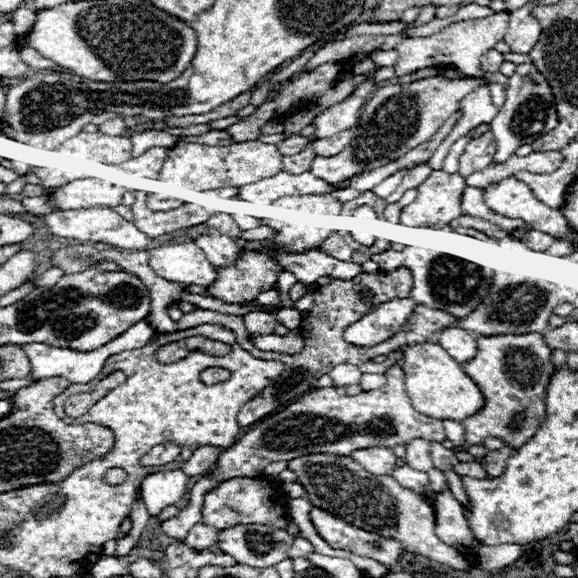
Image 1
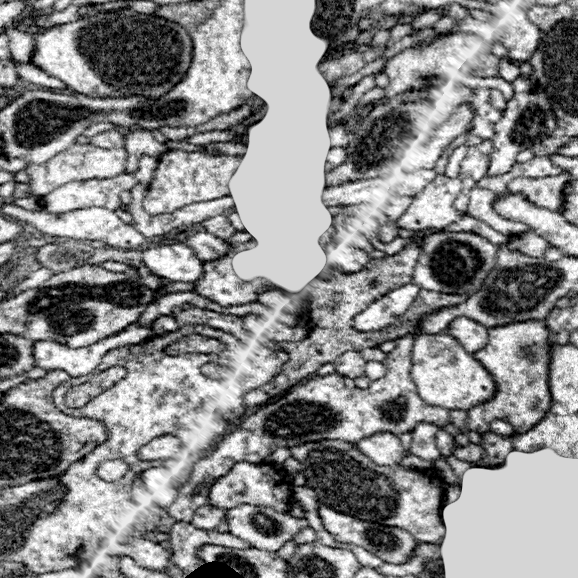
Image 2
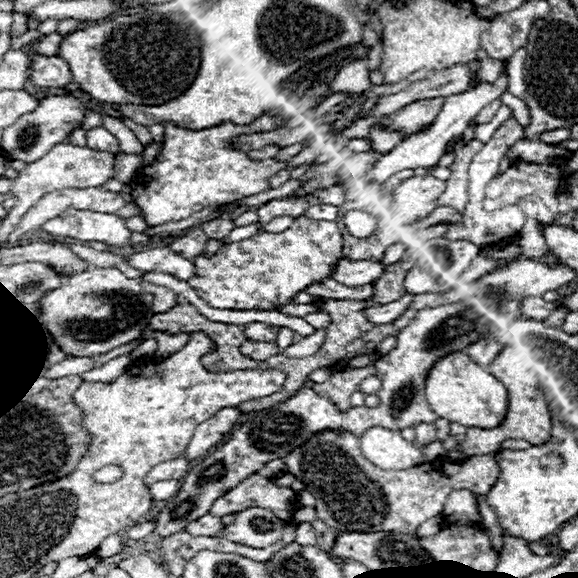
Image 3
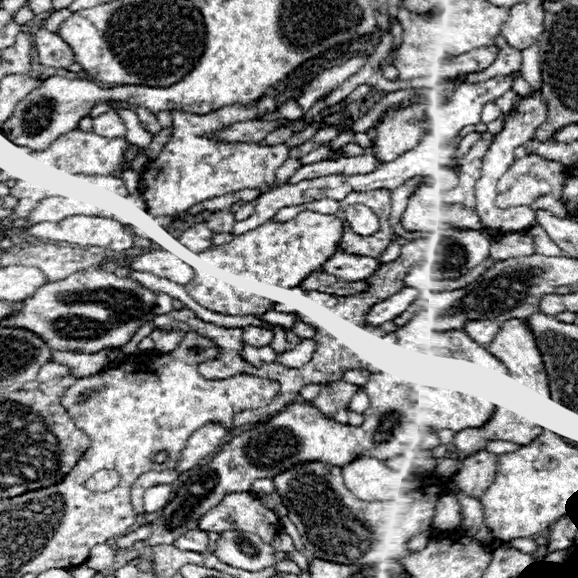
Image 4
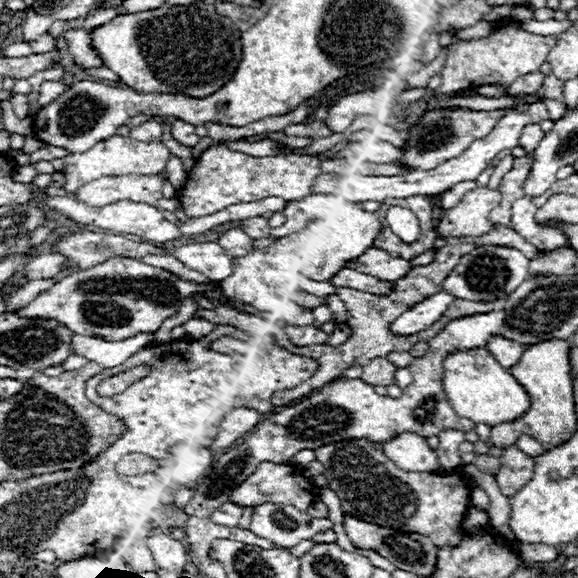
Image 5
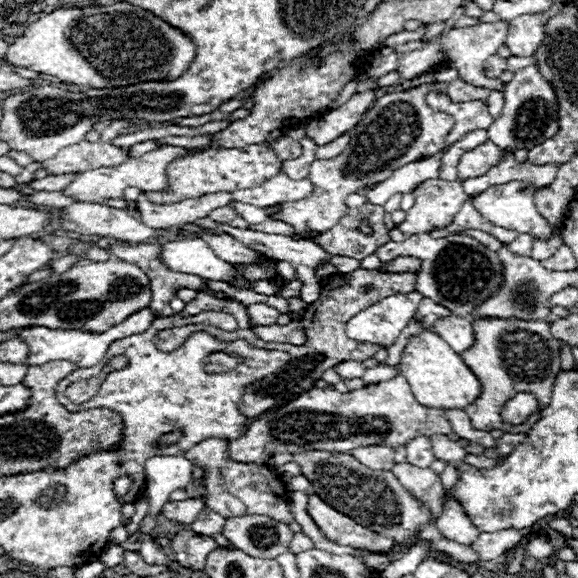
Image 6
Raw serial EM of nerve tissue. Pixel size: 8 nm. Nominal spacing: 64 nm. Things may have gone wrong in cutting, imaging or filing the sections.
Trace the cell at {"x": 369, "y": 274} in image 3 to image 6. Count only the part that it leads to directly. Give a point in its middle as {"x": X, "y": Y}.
{"x": 304, "y": 255}

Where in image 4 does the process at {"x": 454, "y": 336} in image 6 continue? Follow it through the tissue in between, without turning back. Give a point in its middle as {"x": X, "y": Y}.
{"x": 482, "y": 331}

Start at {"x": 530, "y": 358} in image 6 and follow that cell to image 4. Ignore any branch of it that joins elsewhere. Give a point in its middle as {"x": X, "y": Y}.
{"x": 516, "y": 420}

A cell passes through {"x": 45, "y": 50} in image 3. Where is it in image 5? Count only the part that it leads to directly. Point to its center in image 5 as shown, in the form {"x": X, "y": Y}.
{"x": 102, "y": 16}

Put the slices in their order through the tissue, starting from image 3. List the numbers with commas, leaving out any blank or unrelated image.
3, 4, 5, 2, 1, 6

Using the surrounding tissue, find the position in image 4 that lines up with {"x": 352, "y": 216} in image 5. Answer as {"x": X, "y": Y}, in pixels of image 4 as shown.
{"x": 314, "y": 217}

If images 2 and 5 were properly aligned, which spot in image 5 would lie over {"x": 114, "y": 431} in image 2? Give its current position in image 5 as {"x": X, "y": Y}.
{"x": 142, "y": 425}

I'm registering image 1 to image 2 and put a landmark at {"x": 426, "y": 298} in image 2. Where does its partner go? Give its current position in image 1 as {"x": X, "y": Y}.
{"x": 420, "y": 311}

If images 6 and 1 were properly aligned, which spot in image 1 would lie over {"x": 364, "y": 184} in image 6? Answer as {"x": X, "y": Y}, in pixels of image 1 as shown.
{"x": 366, "y": 176}

